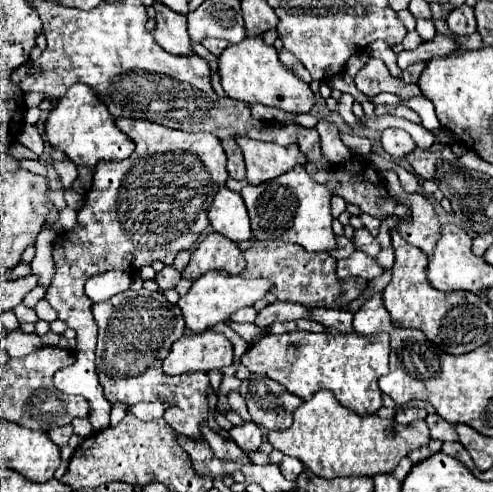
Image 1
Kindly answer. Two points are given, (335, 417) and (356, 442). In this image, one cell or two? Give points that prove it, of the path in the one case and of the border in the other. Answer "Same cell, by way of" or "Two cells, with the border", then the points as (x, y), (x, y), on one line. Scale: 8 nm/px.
Same cell, by way of (354, 440)

